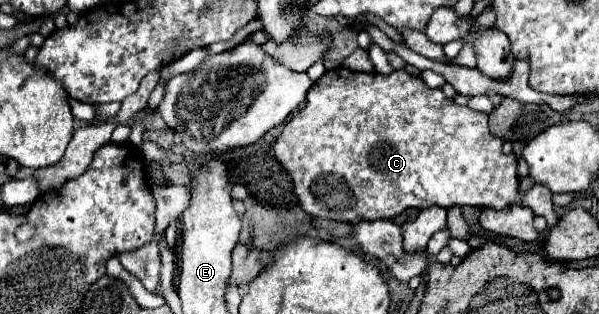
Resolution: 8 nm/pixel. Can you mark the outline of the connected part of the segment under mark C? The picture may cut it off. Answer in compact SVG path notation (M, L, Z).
M327 71L309 89L305 107L287 121L273 151L283 169L291 175L303 211L315 217L359 223L393 219L411 207L507 207L509 203L525 203L535 215L547 219L549 229L559 223L549 189L535 185L529 193L519 193L517 159L505 147L503 139L491 135L487 113L445 99L441 89L429 89L419 77L411 77L405 71L393 71L391 75Z

